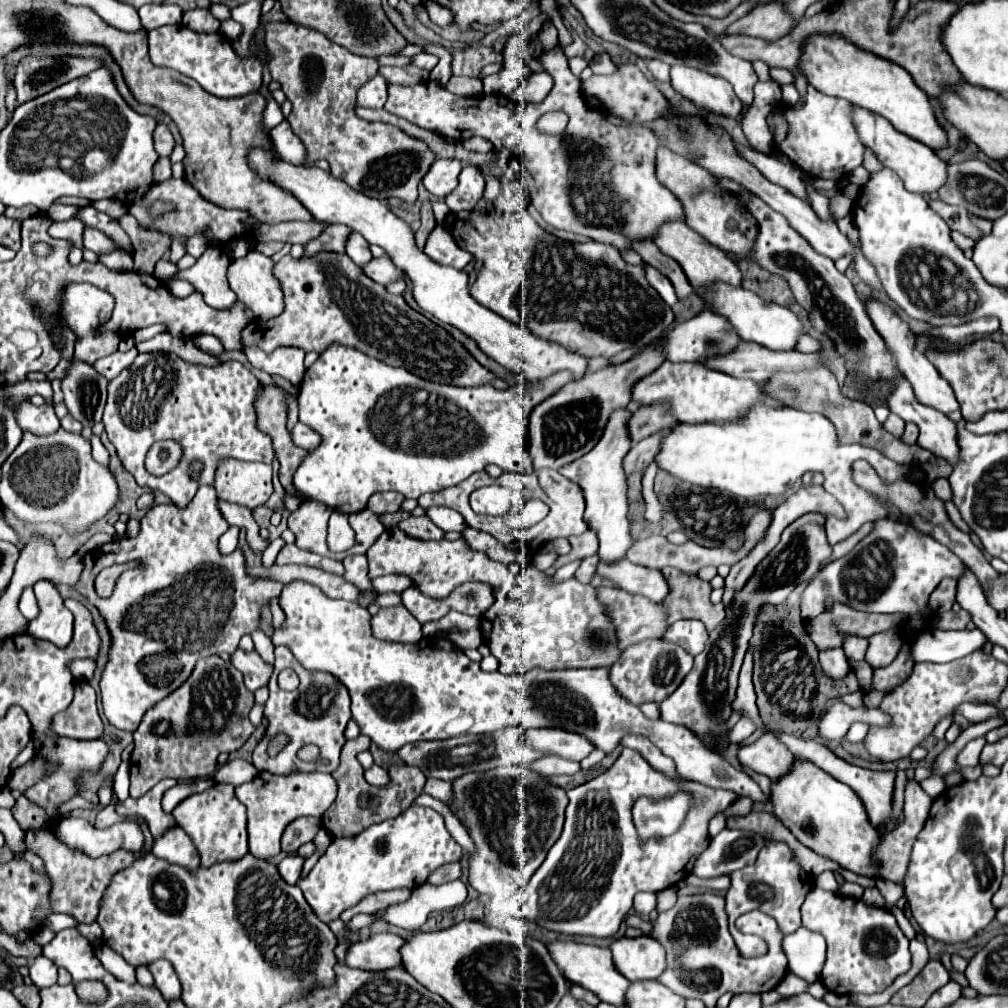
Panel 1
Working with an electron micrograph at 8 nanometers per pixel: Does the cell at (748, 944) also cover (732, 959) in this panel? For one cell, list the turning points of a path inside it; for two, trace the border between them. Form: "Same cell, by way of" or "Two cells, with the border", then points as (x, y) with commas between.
Two cells, with the border (725, 895), (728, 930), (735, 940), (737, 949), (748, 958), (766, 955), (768, 953), (768, 943), (763, 939)

